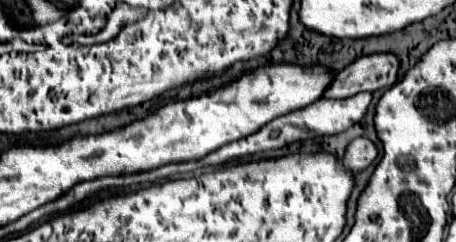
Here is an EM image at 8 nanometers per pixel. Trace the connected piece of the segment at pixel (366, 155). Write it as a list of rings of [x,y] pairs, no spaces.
[[[358,137],[348,145],[344,155],[344,165],[350,167],[352,171],[362,171],[376,157],[378,157],[378,147],[368,137]]]

